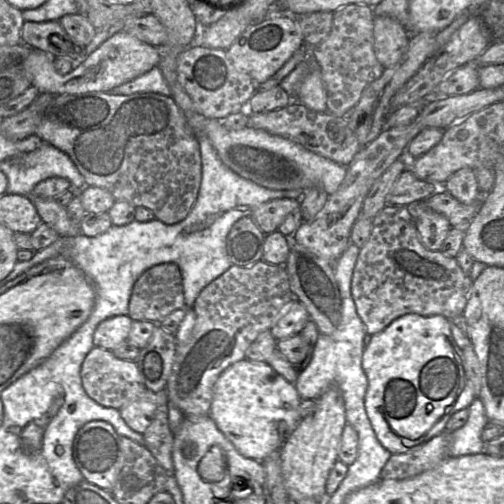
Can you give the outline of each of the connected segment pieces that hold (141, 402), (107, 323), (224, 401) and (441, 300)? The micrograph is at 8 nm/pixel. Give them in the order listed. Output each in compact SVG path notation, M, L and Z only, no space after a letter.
M146 389L138 398L119 410L127 425L134 431L143 434L152 423L156 409L156 393Z
M117 315L103 320L95 329L94 346L112 351L128 339L132 322L129 315Z
M246 358L227 367L213 386L209 415L218 429L231 441L238 452L250 459L264 461L274 451L280 450L300 422L299 405L301 398L293 383L277 373L265 361Z
M386 205L372 219L370 237L360 249L351 294L366 333L371 336L406 314L441 315L448 320L462 315L472 283L455 258L424 247L407 206Z

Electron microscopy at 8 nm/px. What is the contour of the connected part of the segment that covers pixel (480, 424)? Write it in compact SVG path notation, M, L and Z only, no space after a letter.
M475 398L468 409L469 416L465 425L449 432L448 457L484 453L482 431L489 421L484 406L479 398Z

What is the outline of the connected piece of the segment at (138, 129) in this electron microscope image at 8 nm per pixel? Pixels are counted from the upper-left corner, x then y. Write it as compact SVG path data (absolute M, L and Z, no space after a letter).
M110 92L55 96L43 112L34 134L43 143L66 153L84 177L86 185L109 191L116 201L146 207L167 225L185 219L196 201L202 178L200 144L171 96L157 93L125 96Z

